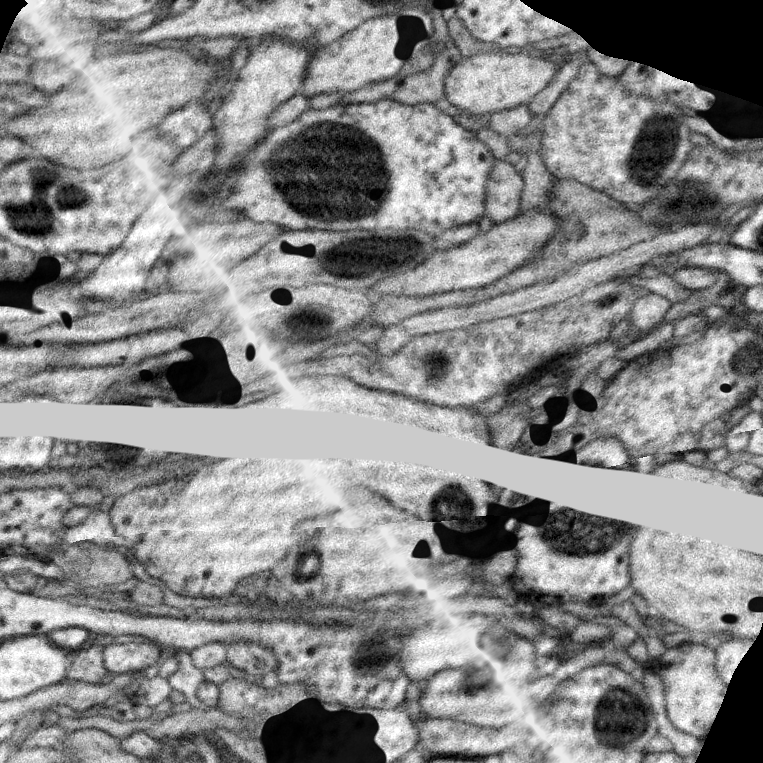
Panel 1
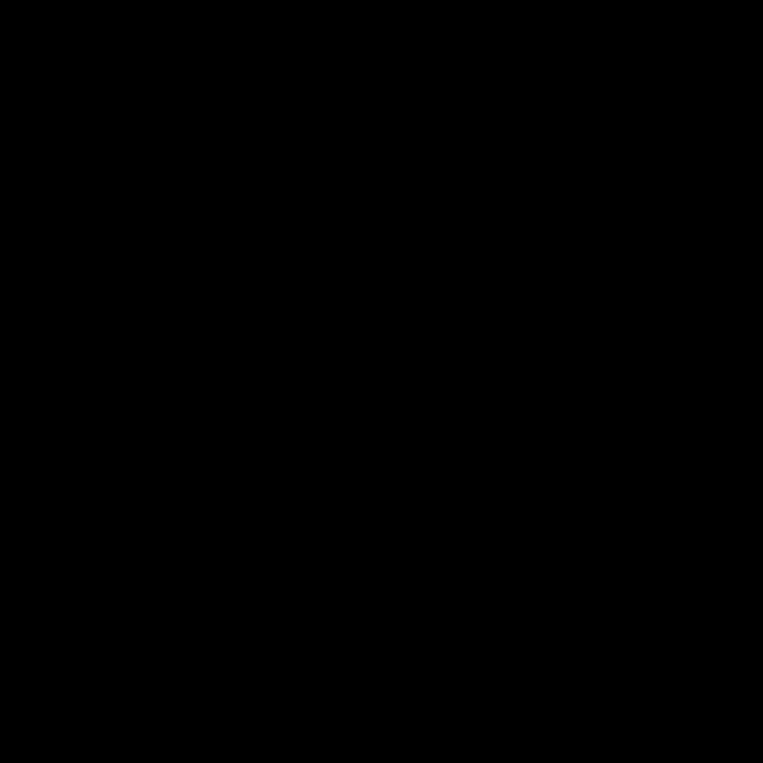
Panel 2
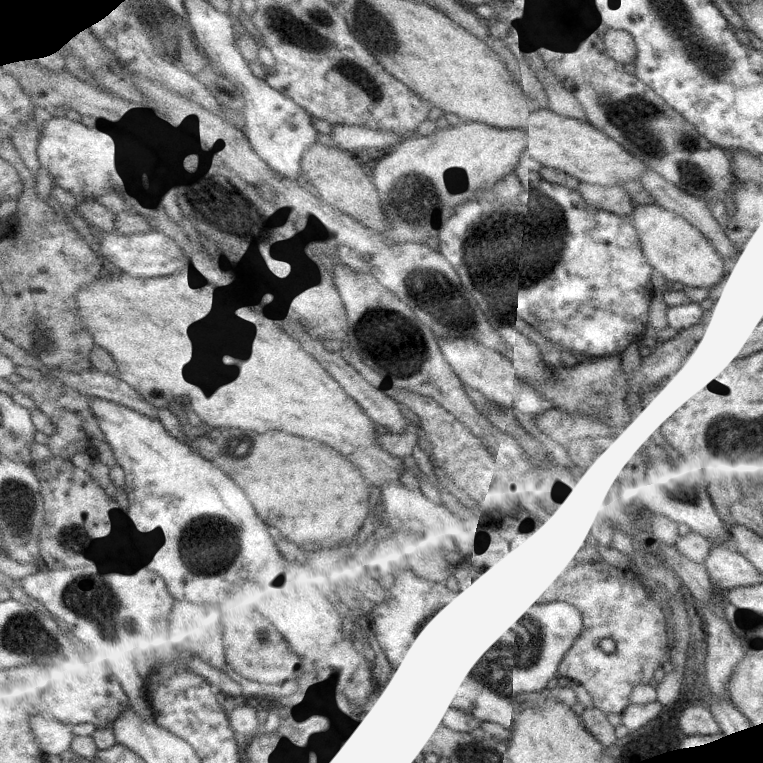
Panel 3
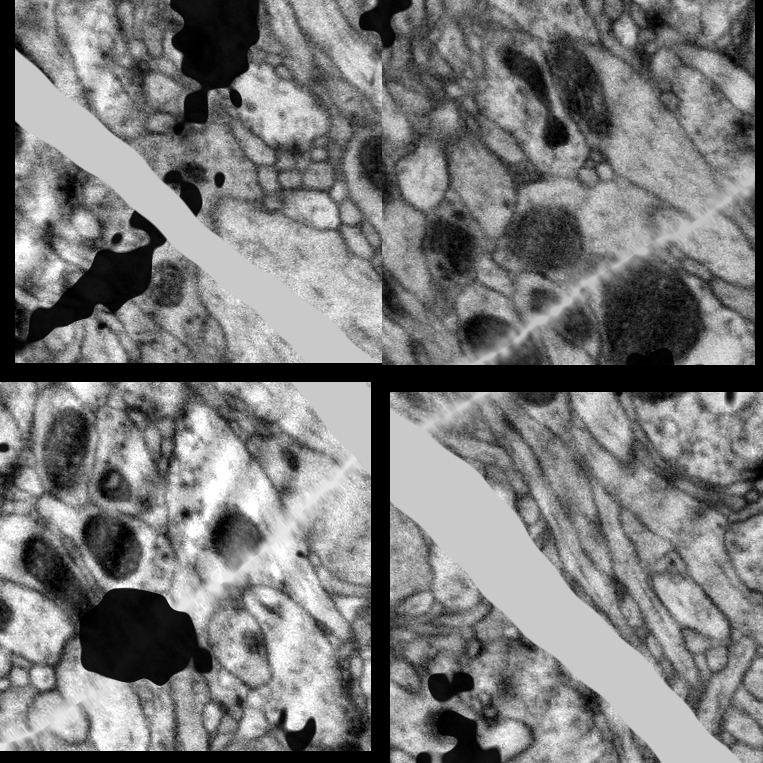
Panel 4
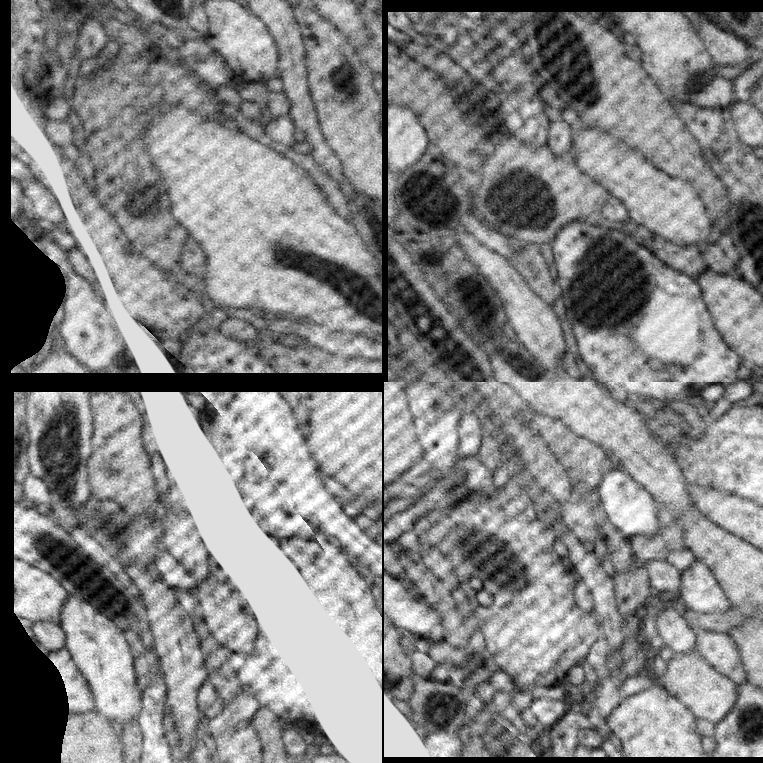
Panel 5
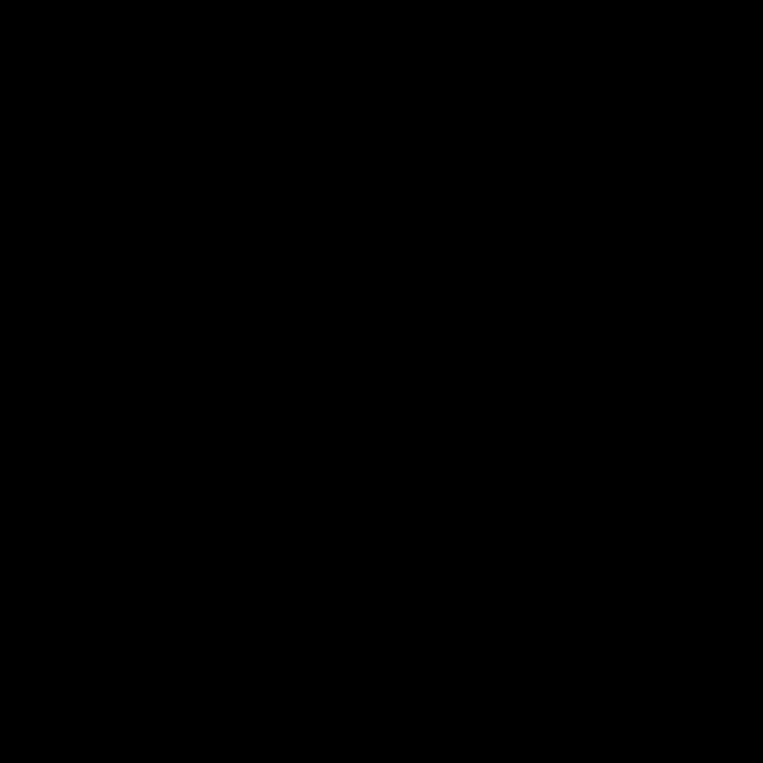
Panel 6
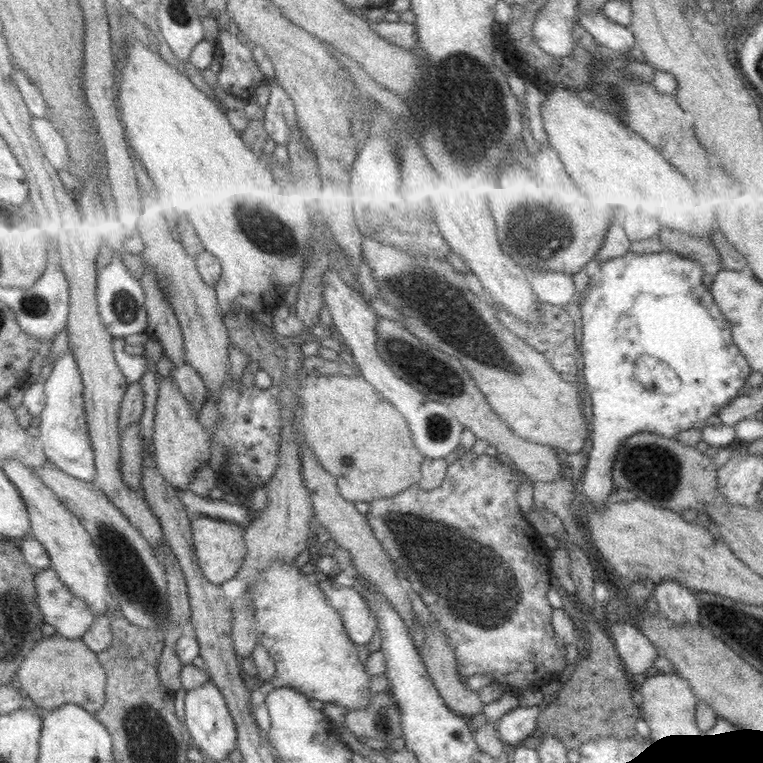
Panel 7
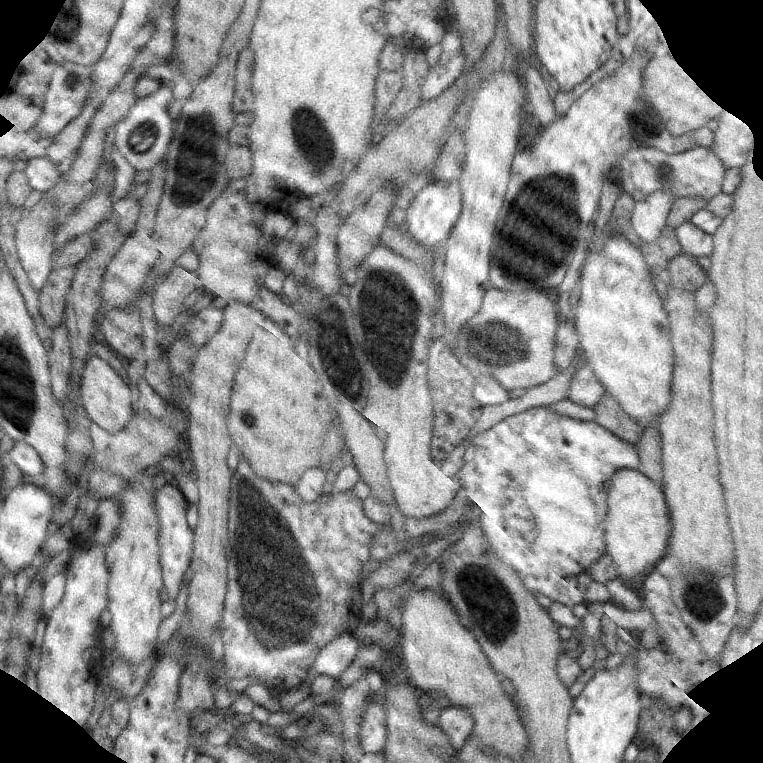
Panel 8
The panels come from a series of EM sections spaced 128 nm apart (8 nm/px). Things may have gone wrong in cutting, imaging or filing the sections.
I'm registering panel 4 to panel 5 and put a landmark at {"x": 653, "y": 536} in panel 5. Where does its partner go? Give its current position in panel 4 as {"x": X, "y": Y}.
{"x": 701, "y": 620}

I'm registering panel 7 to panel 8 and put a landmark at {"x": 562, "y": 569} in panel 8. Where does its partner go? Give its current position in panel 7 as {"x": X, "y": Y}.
{"x": 718, "y": 394}

